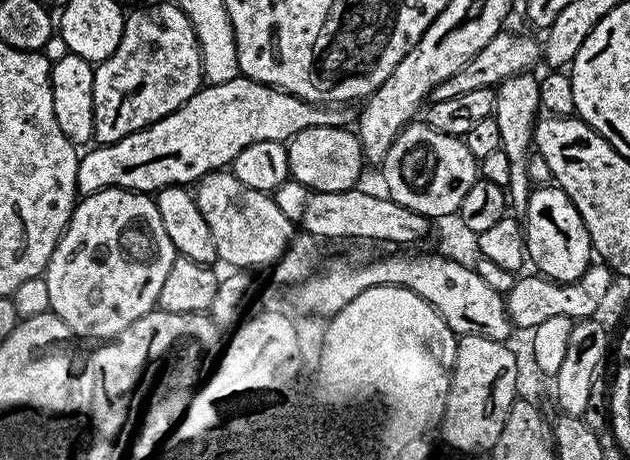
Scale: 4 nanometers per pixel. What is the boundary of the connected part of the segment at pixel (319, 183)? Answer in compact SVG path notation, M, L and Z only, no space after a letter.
M351 127L307 128L287 141L287 146L291 179L305 184L307 188L323 192L341 192L361 183L360 175L363 174L364 168L366 169L364 148L360 144L359 135Z

